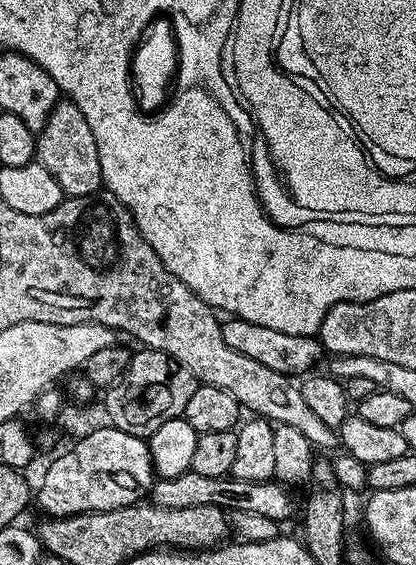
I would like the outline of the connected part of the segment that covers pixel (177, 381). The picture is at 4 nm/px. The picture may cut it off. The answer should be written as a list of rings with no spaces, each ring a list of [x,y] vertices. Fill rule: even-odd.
[[[143,347],[138,351],[132,352],[127,369],[106,390],[103,409],[111,420],[108,421],[110,428],[149,439],[161,423],[169,423],[169,419],[183,416],[197,382],[184,365],[177,363],[177,359],[156,349]]]

